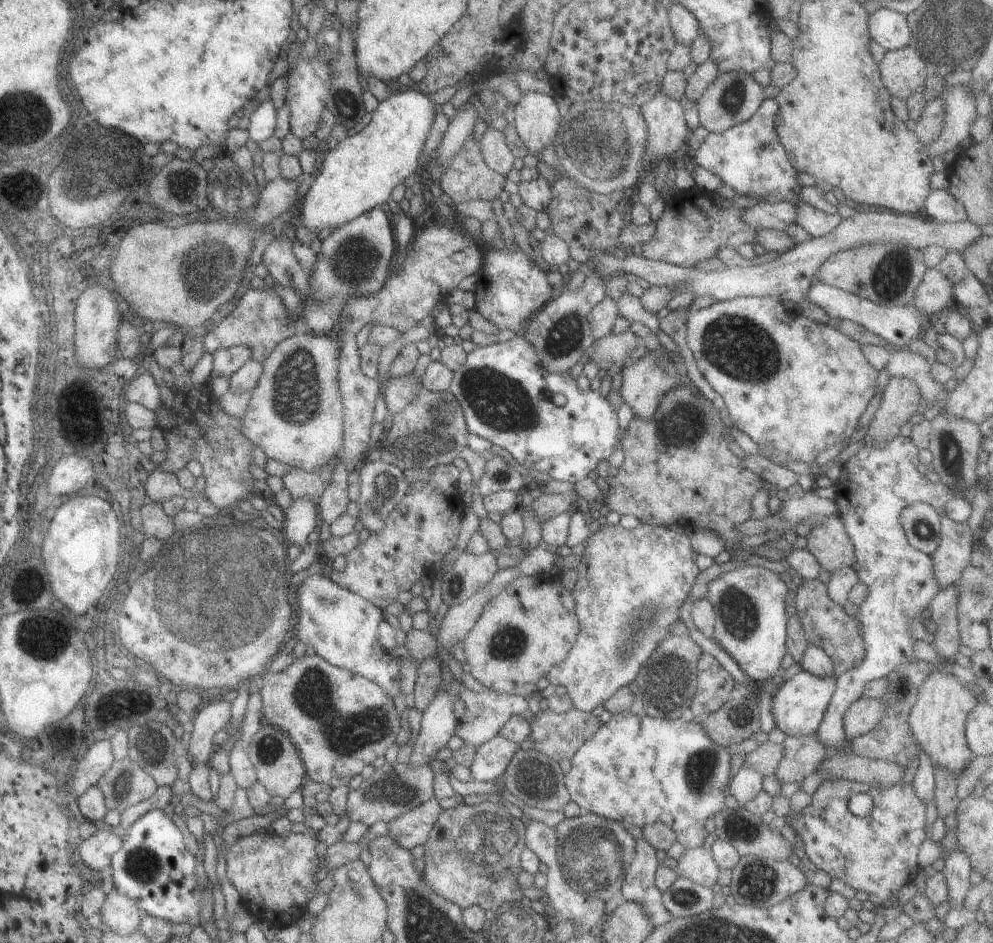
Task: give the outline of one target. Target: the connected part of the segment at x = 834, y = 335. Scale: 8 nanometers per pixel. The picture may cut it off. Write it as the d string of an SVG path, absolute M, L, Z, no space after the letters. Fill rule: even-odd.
M771 295L735 297L726 301L712 302L705 308L692 313L689 312L684 322L684 335L686 347L691 350L699 372L712 390L723 399L725 404L724 420L730 426L735 426L736 429L746 434L758 446L757 454L769 459L776 465L783 466L786 461L794 460L809 464L815 460L815 456L821 451L848 440L853 434L853 430L857 429L857 419L866 410L868 402L877 391L875 383L877 371L867 364L860 345L856 341L833 329L833 327L809 320L797 312L784 310L781 300L775 299Z

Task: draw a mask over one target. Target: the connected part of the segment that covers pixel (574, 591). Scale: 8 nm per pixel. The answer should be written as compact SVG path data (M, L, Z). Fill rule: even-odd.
M641 522L629 530L618 524L606 524L585 540L576 566L577 578L570 590L578 633L567 656L552 666L545 676L549 683L565 688L573 709L589 713L618 688L629 686L659 641L669 636L669 625L679 619L677 610L687 602L687 594L700 572L693 562L693 554L685 533Z

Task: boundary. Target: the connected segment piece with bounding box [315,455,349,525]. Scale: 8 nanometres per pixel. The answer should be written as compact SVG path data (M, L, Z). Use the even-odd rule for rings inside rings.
M337 455L336 465L330 474L330 483L317 499L319 521L331 524L337 517L344 514L349 500L346 495L348 470L344 467L342 460Z

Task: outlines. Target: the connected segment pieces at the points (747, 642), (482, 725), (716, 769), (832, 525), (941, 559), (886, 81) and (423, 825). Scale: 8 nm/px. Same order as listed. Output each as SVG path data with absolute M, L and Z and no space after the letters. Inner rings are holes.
M756 565L720 573L708 583L705 598L712 604L715 614L712 641L758 685L781 673L779 662L787 653L784 645L787 591L789 587L777 573Z
M485 687L483 692L475 692L463 688L460 690L458 698L464 704L464 711L456 721L454 735L461 738L464 743L474 747L497 735L497 731L509 720L511 715L523 715L528 708L524 697L498 693L487 687Z
M621 711L600 723L595 734L588 738L570 760L570 768L564 774L564 785L570 800L582 812L595 813L600 817L622 824L642 828L646 824L661 822L675 833L676 842L682 848L701 847L707 832L703 827L706 818L724 806L729 782L729 759L726 747L711 742L699 723L677 719L636 716Z
M837 515L822 517L819 526L812 528L805 536L807 549L818 562L820 568L831 572L840 567L850 567L854 561L854 548L852 542L844 531L841 519Z
M939 516L939 544L930 554L933 578L940 589L955 584L961 571L970 564L972 530L966 521L955 522Z
M911 44L885 51L878 62L878 69L881 82L890 96L904 100L920 90L926 77L924 60Z
M438 799L418 804L409 812L395 817L386 824L387 835L402 849L410 850L418 844L422 845L428 837L429 831L435 824L437 815L442 811Z

